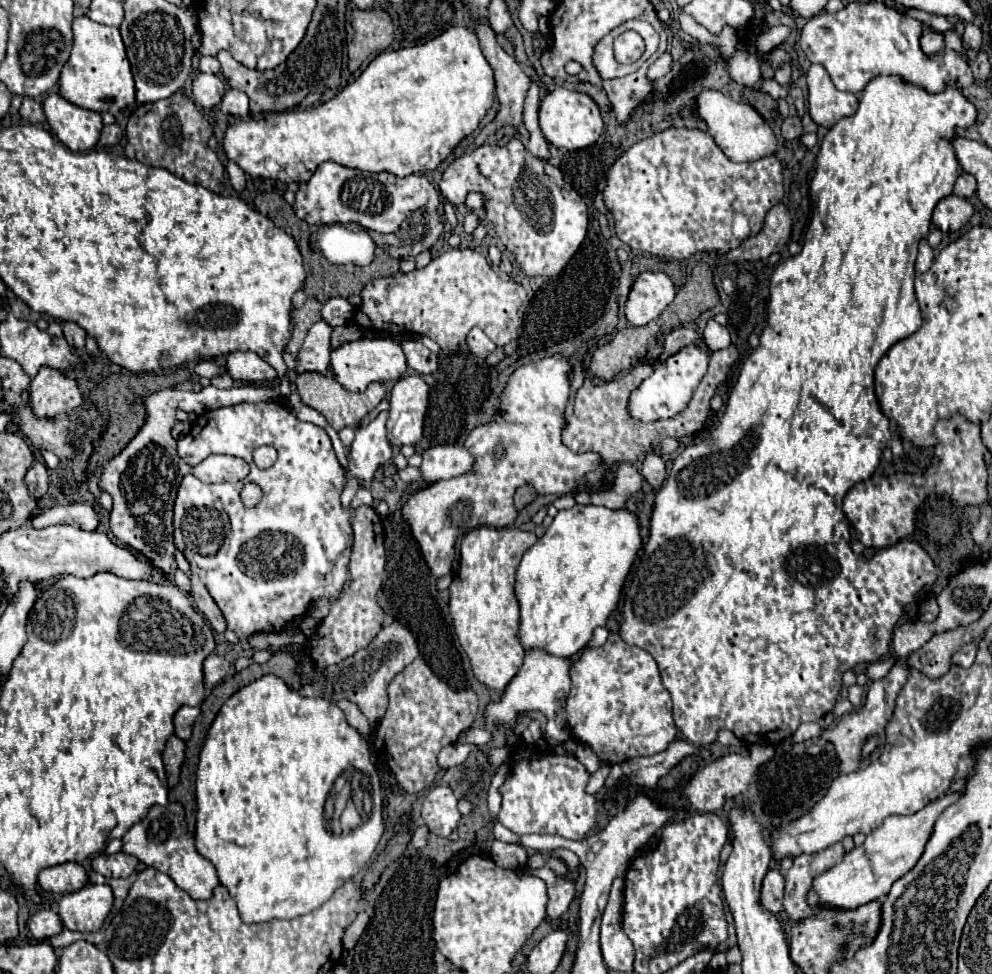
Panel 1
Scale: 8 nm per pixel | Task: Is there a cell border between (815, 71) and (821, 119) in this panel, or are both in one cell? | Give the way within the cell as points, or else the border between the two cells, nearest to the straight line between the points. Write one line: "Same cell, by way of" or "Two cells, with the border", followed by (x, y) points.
Same cell, by way of (819, 116)

